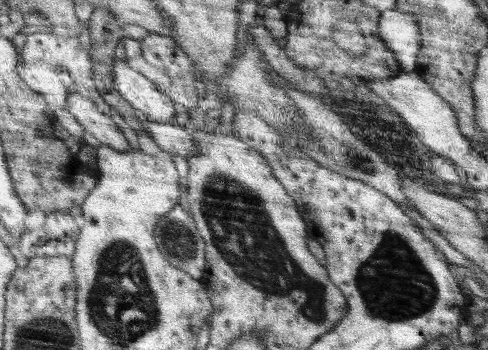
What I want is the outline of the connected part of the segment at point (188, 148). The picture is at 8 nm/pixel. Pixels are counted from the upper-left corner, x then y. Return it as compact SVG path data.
M146 118L142 119L145 132L151 136L161 151L173 156L195 156L197 154L196 140L193 133L187 132L184 126L175 123L160 123Z

